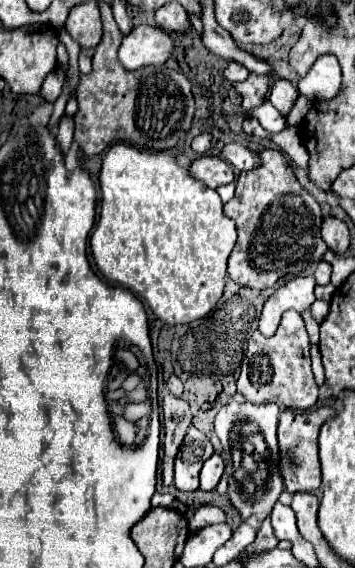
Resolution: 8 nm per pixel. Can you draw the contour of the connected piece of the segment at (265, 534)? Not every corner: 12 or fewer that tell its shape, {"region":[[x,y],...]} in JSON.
{"region":[[266,518],[248,546],[248,552],[262,552],[274,548],[274,536],[270,518]]}

